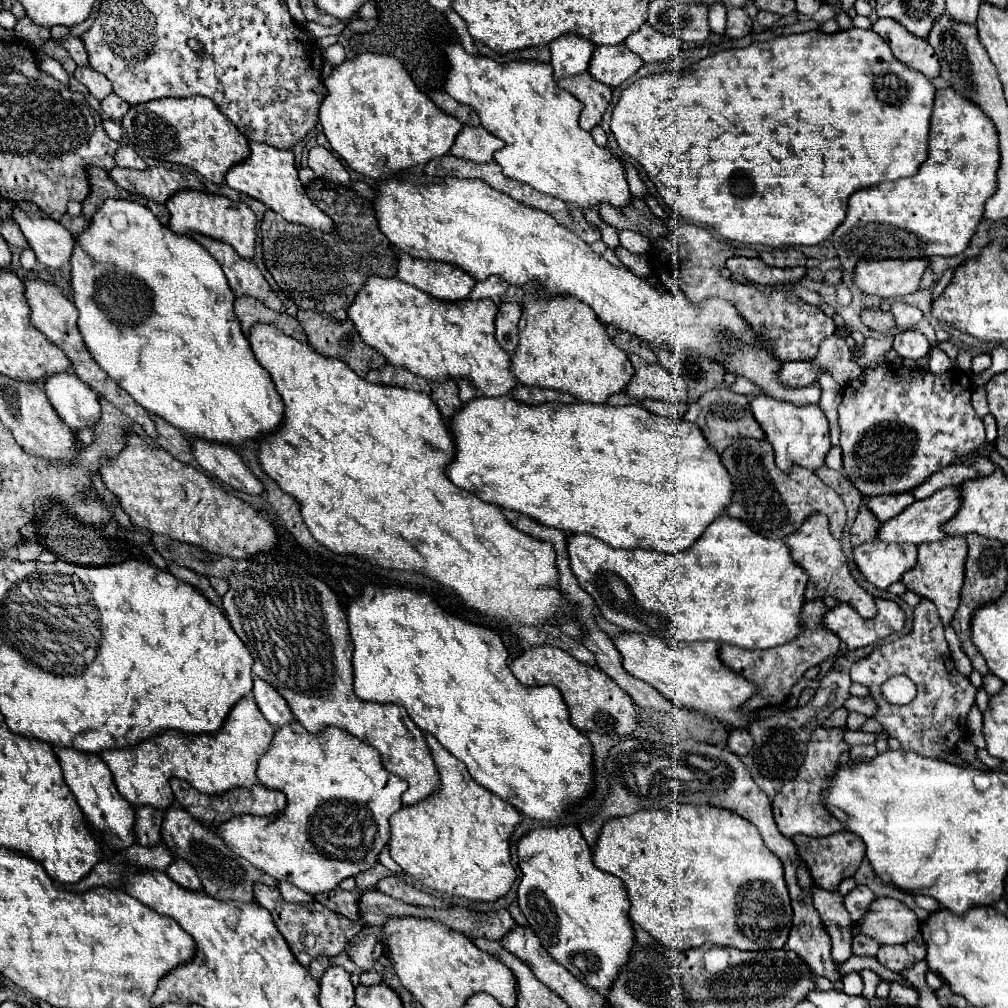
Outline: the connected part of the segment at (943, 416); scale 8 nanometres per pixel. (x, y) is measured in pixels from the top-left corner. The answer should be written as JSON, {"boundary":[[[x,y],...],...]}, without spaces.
{"boundary":[[[879,364],[851,380],[843,390],[839,404],[839,428],[843,450],[843,474],[855,488],[867,496],[901,494],[925,482],[933,472],[953,464],[955,456],[967,456],[985,444],[985,428],[971,406],[971,378],[965,372],[949,370],[933,374],[923,368],[905,368],[901,364]]]}

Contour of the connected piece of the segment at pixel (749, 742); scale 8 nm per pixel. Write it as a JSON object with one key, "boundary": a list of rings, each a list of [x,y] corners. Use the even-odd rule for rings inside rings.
{"boundary":[[[733,730],[729,736],[729,750],[735,752],[737,756],[745,756],[753,748],[753,738],[749,730]]]}

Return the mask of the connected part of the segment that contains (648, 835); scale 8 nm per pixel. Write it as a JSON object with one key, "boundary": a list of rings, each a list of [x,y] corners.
{"boundary":[[[677,804],[669,806],[663,810],[639,810],[631,816],[623,818],[611,818],[597,840],[595,852],[593,852],[593,862],[599,870],[613,874],[623,880],[629,900],[631,900],[631,910],[629,918],[639,924],[643,930],[647,930],[659,944],[665,948],[673,950],[689,950],[689,948],[699,948],[703,944],[717,944],[717,946],[731,946],[737,950],[773,950],[773,948],[783,948],[791,930],[793,922],[793,910],[789,902],[789,892],[785,886],[783,878],[783,864],[781,860],[763,844],[763,838],[759,836],[757,828],[749,822],[743,820],[741,816],[735,816],[733,812],[727,812],[723,808],[711,808],[711,806],[691,806],[691,804]]]}

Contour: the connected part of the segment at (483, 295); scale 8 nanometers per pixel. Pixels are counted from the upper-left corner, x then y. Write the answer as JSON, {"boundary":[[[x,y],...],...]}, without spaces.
{"boundary":[[[491,276],[491,278],[483,280],[483,282],[477,282],[475,288],[471,290],[469,298],[471,298],[471,300],[499,298],[499,296],[503,296],[503,294],[507,292],[507,288],[509,288],[509,284],[507,284],[505,280],[501,280],[499,276]]]}

